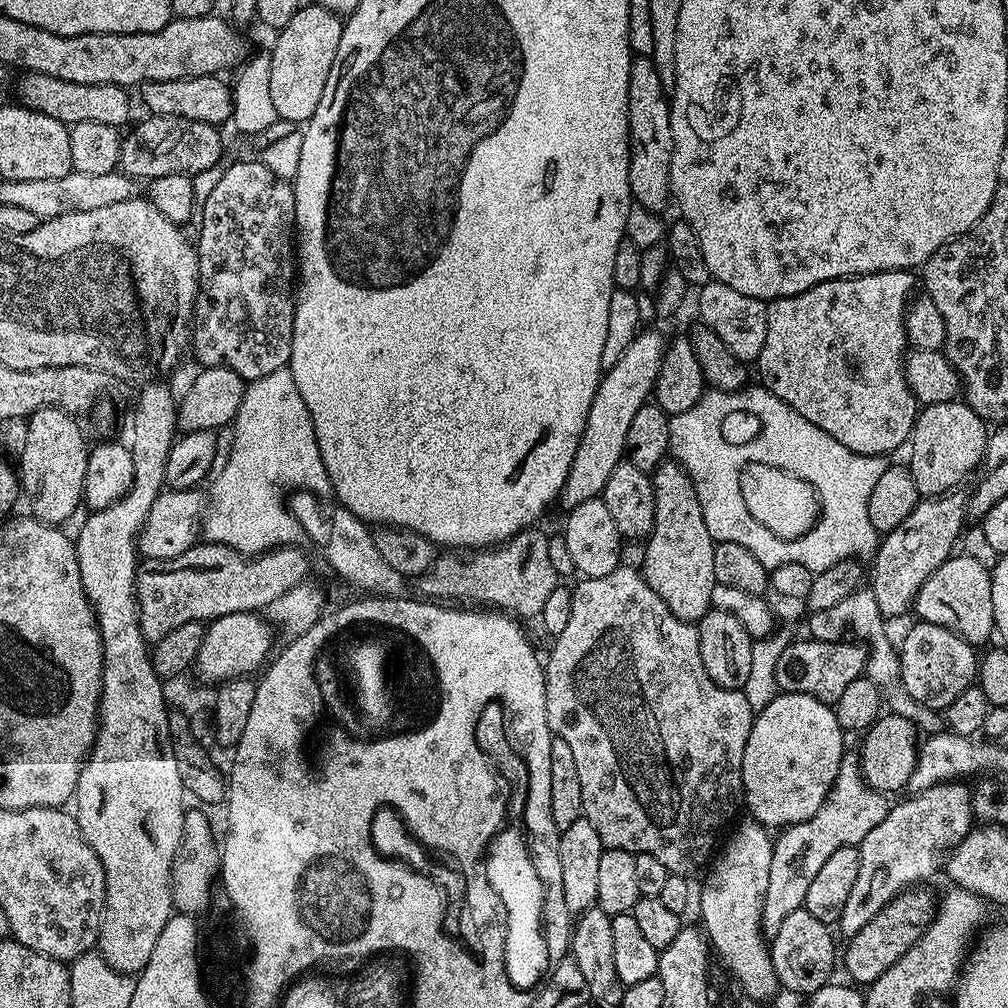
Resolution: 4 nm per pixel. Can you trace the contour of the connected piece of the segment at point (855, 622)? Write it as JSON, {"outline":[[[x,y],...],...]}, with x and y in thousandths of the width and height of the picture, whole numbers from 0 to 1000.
{"outline":[[[851,585],[835,593],[831,601],[823,601],[823,605],[816,607],[815,615],[817,615],[815,634],[819,637],[843,635],[860,642],[861,652],[857,670],[863,677],[867,677],[867,681],[873,683],[876,697],[884,709],[903,712],[903,716],[917,728],[928,728],[934,725],[934,707],[928,702],[921,702],[915,696],[903,692],[893,682],[893,649],[887,635],[885,639],[884,633],[881,632],[881,623],[877,620],[880,619],[879,612],[871,605],[871,597],[867,597],[867,589],[864,585]]]}

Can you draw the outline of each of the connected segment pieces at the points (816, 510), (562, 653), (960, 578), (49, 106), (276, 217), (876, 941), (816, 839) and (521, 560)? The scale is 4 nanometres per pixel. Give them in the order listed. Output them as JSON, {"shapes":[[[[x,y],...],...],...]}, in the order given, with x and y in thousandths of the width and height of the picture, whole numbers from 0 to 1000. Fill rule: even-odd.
{"shapes":[[[[739,383],[735,385],[733,389],[711,389],[709,387],[699,388],[696,396],[694,396],[688,403],[685,403],[685,407],[681,407],[677,411],[668,413],[663,418],[663,422],[665,423],[665,438],[663,439],[663,443],[665,445],[666,455],[670,456],[672,460],[676,460],[681,466],[683,473],[688,478],[688,486],[692,490],[692,498],[696,502],[696,514],[700,518],[700,526],[704,526],[706,535],[711,538],[716,536],[719,536],[720,538],[732,538],[732,542],[740,542],[740,546],[744,546],[744,550],[748,550],[748,554],[752,554],[752,558],[756,558],[756,562],[760,562],[763,565],[776,562],[780,558],[792,558],[796,562],[803,563],[803,565],[809,569],[814,567],[815,565],[819,565],[823,562],[827,562],[833,556],[858,554],[857,552],[864,553],[871,543],[871,529],[867,526],[867,522],[863,522],[863,506],[861,505],[861,499],[863,498],[863,489],[867,486],[868,480],[871,479],[871,474],[875,474],[875,470],[879,465],[881,465],[882,457],[876,452],[860,452],[859,450],[851,450],[847,446],[843,446],[839,442],[835,442],[835,438],[831,438],[831,435],[823,435],[823,431],[819,431],[819,427],[815,427],[812,423],[808,423],[808,419],[804,419],[800,415],[796,415],[796,411],[792,411],[792,407],[788,407],[784,403],[780,403],[780,399],[776,399],[776,395],[772,395],[768,392],[768,390],[762,388],[761,385],[757,383],[749,383],[750,385],[746,384],[747,383]],[[730,466],[732,466],[732,488],[734,488],[734,494],[738,494],[738,504],[740,504],[740,508],[744,510],[744,514],[746,514],[752,522],[748,522],[748,518],[746,518],[746,516],[742,516],[742,514],[732,514],[732,506],[728,506],[728,508],[720,508],[720,472],[724,470],[724,472],[728,474],[728,468],[730,468]],[[760,510],[772,510],[772,514],[780,514],[780,516],[804,516],[804,518],[806,518],[806,514],[808,514],[808,512],[817,512],[817,518],[815,518],[815,520],[810,524],[810,528],[806,528],[804,532],[800,532],[798,528],[794,528],[792,532],[776,532],[776,530],[772,530],[770,526],[768,526],[768,528],[760,528],[760,526],[758,526],[758,514],[760,514]]],[[[622,562],[611,563],[605,569],[597,569],[597,573],[575,573],[572,574],[572,579],[567,583],[567,596],[565,597],[565,618],[558,625],[558,629],[554,629],[547,636],[548,648],[545,649],[544,655],[542,651],[542,662],[540,664],[540,680],[542,681],[542,722],[549,727],[547,729],[551,733],[562,736],[562,740],[565,740],[565,745],[568,748],[569,756],[573,763],[573,776],[577,776],[577,800],[579,801],[577,810],[589,819],[589,823],[593,823],[593,831],[597,831],[600,841],[616,841],[625,846],[636,845],[637,847],[649,847],[649,851],[653,851],[653,855],[657,855],[657,859],[661,859],[661,863],[665,867],[672,869],[686,870],[687,865],[690,865],[694,860],[697,862],[703,856],[702,848],[711,840],[710,828],[717,823],[718,820],[723,820],[722,813],[729,808],[730,805],[735,805],[736,791],[738,789],[738,777],[736,776],[736,752],[740,748],[740,736],[744,732],[744,724],[748,707],[744,696],[740,696],[740,688],[732,683],[717,683],[712,681],[712,677],[708,677],[708,673],[704,673],[704,669],[700,669],[700,661],[696,661],[696,649],[692,645],[692,629],[693,622],[689,618],[678,615],[669,610],[665,605],[665,601],[661,601],[661,597],[657,597],[657,593],[653,593],[653,589],[649,589],[649,585],[645,585],[645,581],[639,576],[638,570],[634,566],[631,567]]],[[[962,551],[941,552],[935,562],[931,562],[931,565],[922,569],[919,577],[915,577],[915,585],[911,585],[909,590],[907,607],[913,610],[910,612],[916,618],[935,621],[950,629],[959,639],[979,640],[979,635],[988,627],[983,566]]],[[[24,71],[21,79],[14,83],[14,95],[21,104],[35,111],[50,113],[50,117],[58,117],[58,121],[68,125],[77,121],[101,121],[110,127],[119,127],[131,115],[131,99],[128,88],[118,87],[116,83],[78,83],[77,81],[62,81],[62,77],[50,77],[50,73],[41,71]]],[[[257,158],[242,159],[221,168],[216,185],[200,203],[198,239],[192,245],[198,269],[192,320],[188,325],[190,349],[202,365],[227,365],[244,379],[264,375],[272,367],[287,364],[290,328],[294,314],[292,283],[296,278],[296,254],[292,249],[294,201],[291,184],[268,173]]],[[[906,879],[891,886],[884,895],[875,899],[875,903],[871,903],[871,907],[867,907],[867,911],[863,911],[863,915],[859,915],[859,919],[855,919],[855,923],[851,923],[851,927],[843,930],[838,940],[836,938],[835,960],[837,956],[841,963],[840,971],[860,978],[879,966],[879,962],[883,962],[883,958],[887,958],[887,954],[891,954],[891,950],[895,950],[895,946],[899,946],[899,942],[903,942],[903,938],[907,938],[907,935],[920,923],[929,909],[930,900],[930,890],[925,890],[921,879]]],[[[838,745],[831,760],[831,772],[823,780],[823,788],[812,800],[808,812],[800,812],[791,817],[784,817],[769,830],[764,851],[764,876],[760,878],[760,887],[754,904],[754,924],[765,931],[772,927],[776,914],[788,903],[798,900],[800,883],[815,858],[827,847],[827,843],[851,839],[875,812],[879,812],[883,801],[880,789],[867,784],[857,774],[853,763],[853,752],[848,745]]],[[[529,522],[518,525],[499,540],[438,547],[427,565],[412,576],[411,583],[429,597],[463,597],[468,601],[487,601],[512,613],[535,612],[538,600],[554,582],[554,572],[545,553],[545,533],[536,522]]]]}

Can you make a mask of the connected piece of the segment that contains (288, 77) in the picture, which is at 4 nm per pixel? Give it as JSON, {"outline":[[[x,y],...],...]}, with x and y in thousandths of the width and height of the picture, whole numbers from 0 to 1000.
{"outline":[[[310,2],[299,6],[292,18],[273,33],[274,45],[268,48],[268,97],[275,116],[298,125],[315,109],[319,89],[323,89],[323,77],[327,77],[335,54],[335,42],[339,42],[340,29],[341,20],[334,13]]]}

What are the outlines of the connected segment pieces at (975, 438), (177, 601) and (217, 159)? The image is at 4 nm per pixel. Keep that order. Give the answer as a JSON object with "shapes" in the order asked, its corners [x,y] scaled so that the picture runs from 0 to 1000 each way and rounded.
{"shapes":[[[[951,396],[942,399],[927,399],[918,401],[910,408],[909,421],[905,424],[903,445],[905,449],[899,455],[899,463],[905,467],[907,478],[911,482],[914,493],[924,494],[943,489],[971,460],[977,459],[976,447],[982,432],[981,422],[970,412],[959,399]]],[[[196,538],[177,554],[144,555],[135,568],[135,595],[139,599],[139,624],[144,635],[165,633],[169,625],[177,625],[185,617],[209,617],[224,609],[265,605],[280,589],[307,574],[306,552],[300,545],[279,542],[243,552],[223,540]]],[[[152,115],[139,122],[128,134],[120,140],[119,167],[131,178],[165,179],[177,174],[191,175],[217,164],[220,159],[222,143],[213,124],[202,121],[192,121],[190,118],[173,117],[172,115]]]]}

